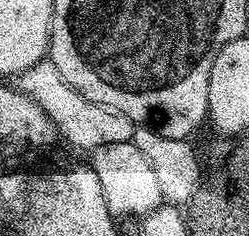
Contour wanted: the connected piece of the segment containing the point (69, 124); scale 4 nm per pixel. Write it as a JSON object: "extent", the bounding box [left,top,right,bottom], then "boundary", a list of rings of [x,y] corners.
{"extent":[18,59,137,151],"boundary":[[[51,59],[39,61],[34,67],[30,67],[24,73],[19,74],[18,88],[25,93],[50,119],[56,124],[56,132],[61,138],[64,137],[76,149],[91,151],[96,149],[101,142],[129,141],[131,142],[137,126],[126,115],[116,113],[113,109],[104,109],[98,103],[90,103],[70,83],[62,79],[58,67],[54,67]]]}

